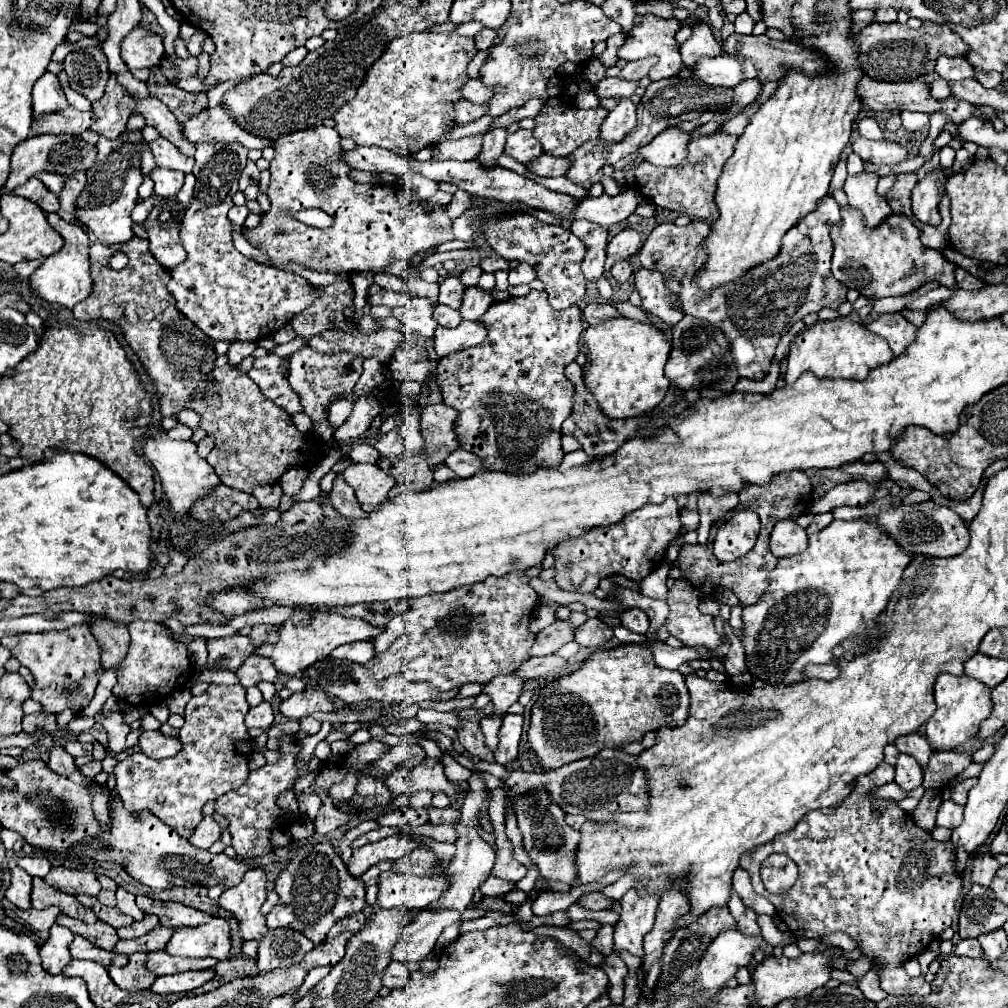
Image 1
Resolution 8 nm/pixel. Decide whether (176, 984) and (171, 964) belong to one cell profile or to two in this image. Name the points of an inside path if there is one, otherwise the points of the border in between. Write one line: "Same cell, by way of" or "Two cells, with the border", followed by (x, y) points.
Two cells, with the border (157, 977), (179, 974), (182, 972), (189, 972), (194, 970), (207, 970), (210, 968), (214, 969)

